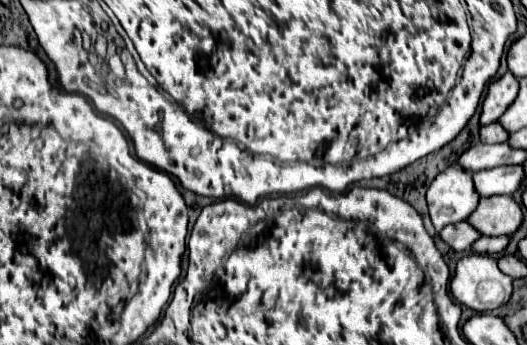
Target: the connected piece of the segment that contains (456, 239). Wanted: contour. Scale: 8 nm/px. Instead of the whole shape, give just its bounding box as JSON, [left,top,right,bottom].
[439,222,481,250]

